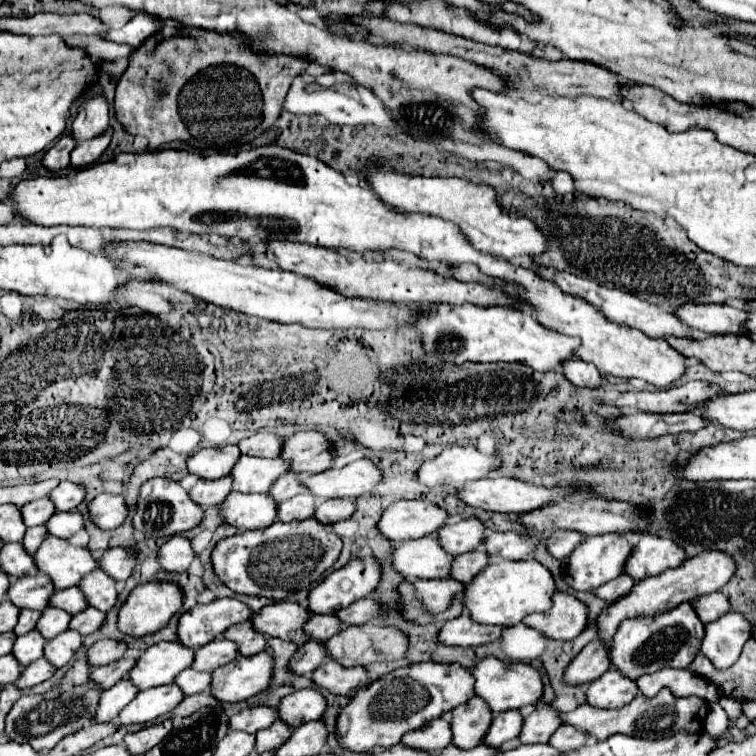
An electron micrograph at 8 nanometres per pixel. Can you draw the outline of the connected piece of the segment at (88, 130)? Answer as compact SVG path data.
M103 93L87 99L79 105L77 117L73 119L73 139L85 141L95 135L101 135L109 125L109 103Z

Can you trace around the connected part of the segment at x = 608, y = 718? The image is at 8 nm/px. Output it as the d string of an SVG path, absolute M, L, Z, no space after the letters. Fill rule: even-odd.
M661 689L655 697L645 697L645 695L637 695L629 705L621 707L621 709L595 709L587 703L579 705L575 711L571 713L561 713L561 721L563 725L571 725L571 727L579 727L583 733L587 735L595 735L597 741L605 741L607 737L615 735L615 733L623 733L629 737L641 737L641 739L665 739L669 735L675 735L677 731L695 731L701 733L699 729L699 711L701 715L705 713L705 701L699 697L673 697L669 695L667 689Z

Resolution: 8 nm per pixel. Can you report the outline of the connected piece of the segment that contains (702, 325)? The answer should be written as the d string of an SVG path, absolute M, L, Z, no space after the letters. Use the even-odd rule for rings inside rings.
M687 305L677 311L677 317L705 335L751 335L745 329L747 313L729 305Z

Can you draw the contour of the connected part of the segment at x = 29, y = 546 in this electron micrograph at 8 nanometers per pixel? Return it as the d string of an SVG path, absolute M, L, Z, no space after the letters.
M43 525L31 527L25 531L25 539L21 541L21 545L25 547L25 551L29 551L29 555L33 555L45 537L47 537L47 531Z

